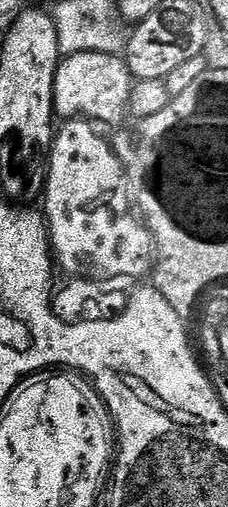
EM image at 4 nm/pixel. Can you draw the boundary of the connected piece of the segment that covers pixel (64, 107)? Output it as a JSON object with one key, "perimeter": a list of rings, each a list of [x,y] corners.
{"perimeter":[[[78,52],[61,57],[54,76],[54,100],[52,109],[64,120],[93,120],[120,122],[126,118],[126,107],[132,97],[134,79],[127,61],[115,53]]]}

